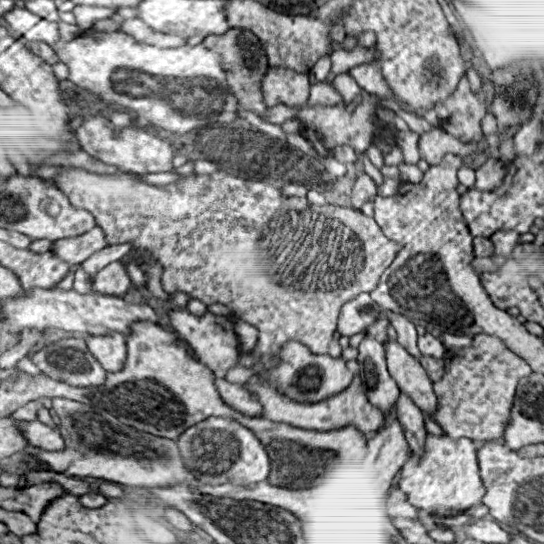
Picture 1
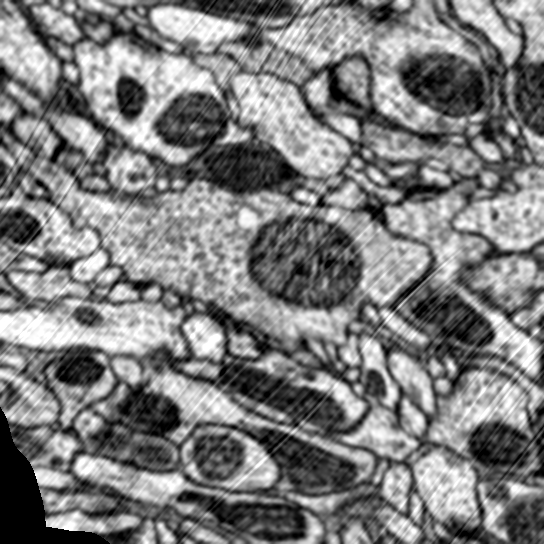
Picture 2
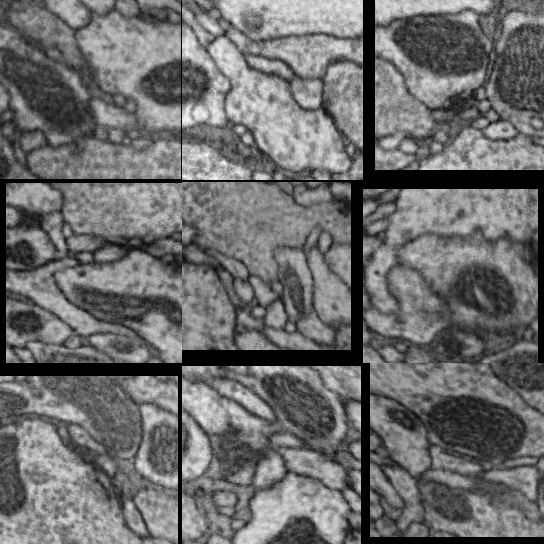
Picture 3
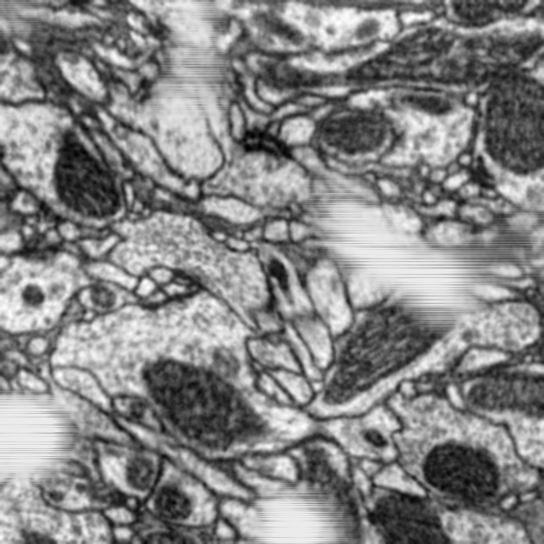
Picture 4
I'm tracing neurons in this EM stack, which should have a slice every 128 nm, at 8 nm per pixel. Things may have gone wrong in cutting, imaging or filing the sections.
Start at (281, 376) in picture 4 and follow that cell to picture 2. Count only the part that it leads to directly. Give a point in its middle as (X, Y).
(350, 356)

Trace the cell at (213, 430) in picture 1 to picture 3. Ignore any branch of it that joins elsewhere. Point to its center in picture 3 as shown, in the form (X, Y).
(171, 456)

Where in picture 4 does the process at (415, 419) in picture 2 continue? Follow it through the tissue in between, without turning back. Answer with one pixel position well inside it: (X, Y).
(315, 334)

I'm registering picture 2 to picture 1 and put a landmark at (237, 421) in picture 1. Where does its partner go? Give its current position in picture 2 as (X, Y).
(242, 419)

